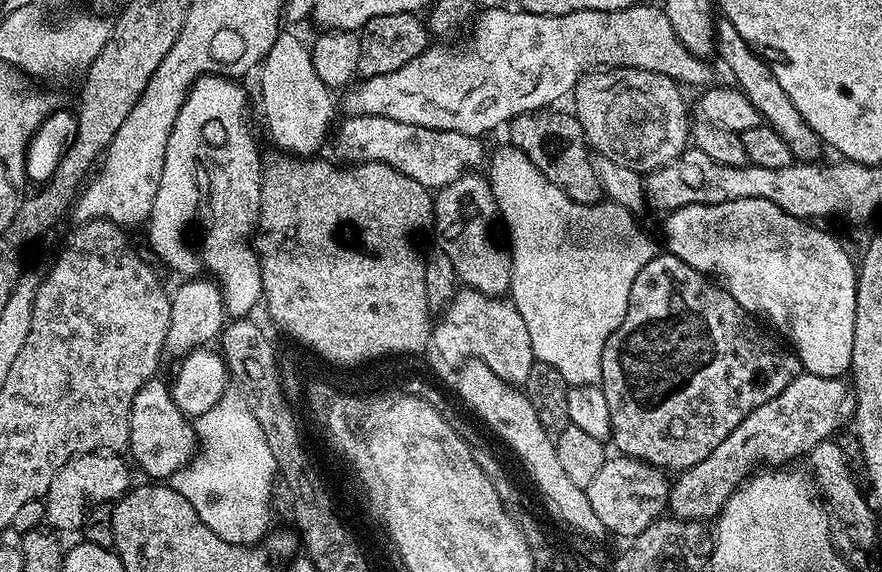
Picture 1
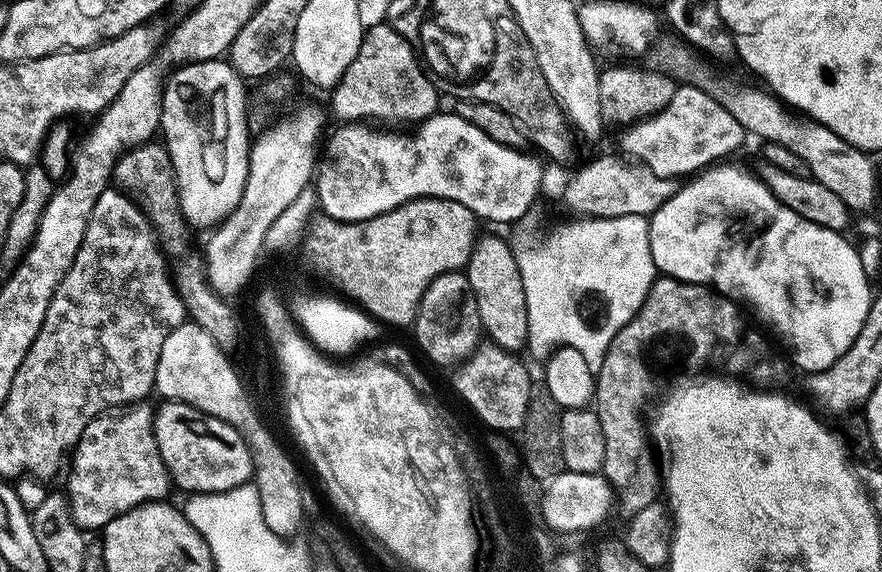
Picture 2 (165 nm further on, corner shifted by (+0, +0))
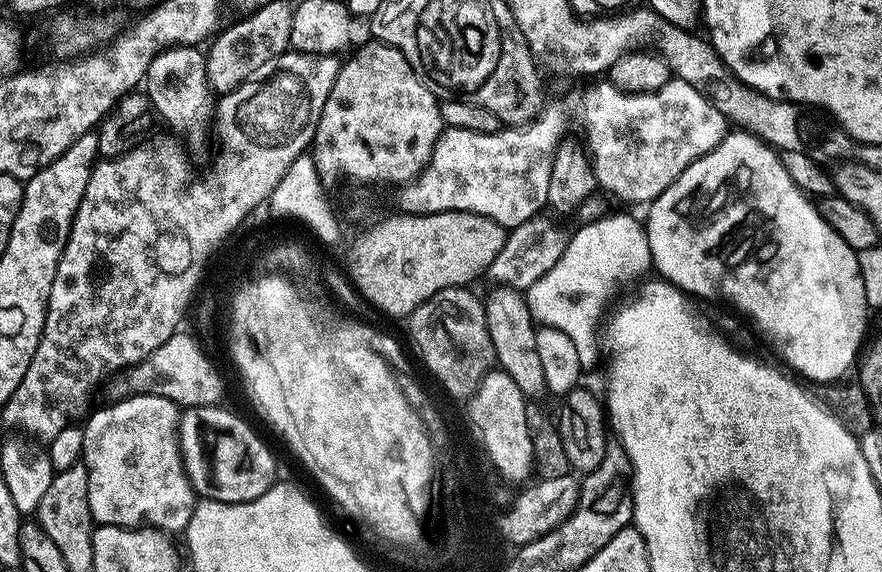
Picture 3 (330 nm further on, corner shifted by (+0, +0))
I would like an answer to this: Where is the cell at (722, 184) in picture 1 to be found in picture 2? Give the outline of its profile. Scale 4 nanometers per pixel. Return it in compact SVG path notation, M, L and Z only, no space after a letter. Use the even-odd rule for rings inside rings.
M600 156L585 168L577 167L575 169L575 171L577 170L576 177L564 188L564 200L573 208L573 213L579 214L581 217L600 217L602 219L618 218L622 215L640 215L648 218L658 210L658 206L662 206L662 202L666 202L675 195L678 189L675 179L654 174L642 163L633 162L628 158L623 159L619 160L616 156Z

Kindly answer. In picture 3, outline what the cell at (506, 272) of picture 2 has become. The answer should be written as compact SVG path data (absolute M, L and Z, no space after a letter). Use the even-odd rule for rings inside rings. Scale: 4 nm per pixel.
M504 290L501 293L501 296L496 297L492 302L490 300L484 305L486 322L490 330L490 342L494 342L494 354L496 355L499 371L510 374L510 378L514 378L514 382L518 385L518 390L522 390L522 394L529 401L543 401L543 396L547 397L549 391L546 386L546 374L542 371L542 361L538 358L538 344L536 342L537 323L532 318L525 297L519 291Z

